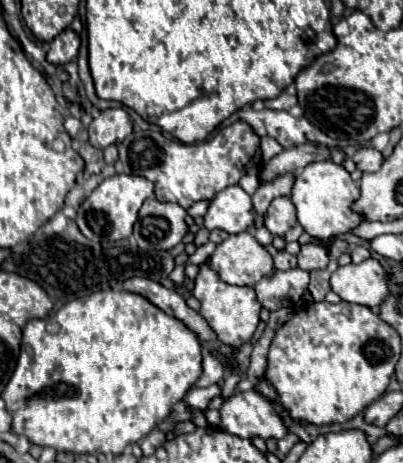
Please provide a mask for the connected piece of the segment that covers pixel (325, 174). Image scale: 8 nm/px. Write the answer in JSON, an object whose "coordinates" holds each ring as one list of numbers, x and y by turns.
{"coordinates":[[313,162,297,174,295,186,291,190,291,200,297,208,297,220,305,232,325,240,331,236,349,234,363,222,363,216,351,208,359,194,359,186,351,180,349,172,343,166,333,162]]}

